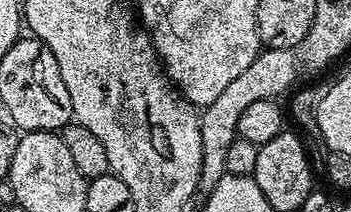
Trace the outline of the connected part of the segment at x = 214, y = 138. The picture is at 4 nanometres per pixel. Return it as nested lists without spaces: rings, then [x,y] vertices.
[[[265,48],[260,51],[256,61],[252,61],[248,68],[244,69],[240,76],[236,77],[199,114],[201,125],[201,171],[198,181],[198,189],[201,194],[207,195],[219,184],[226,175],[225,158],[228,148],[238,136],[240,116],[244,110],[258,100],[273,99],[281,94],[295,81],[300,61],[297,54],[292,50]]]

